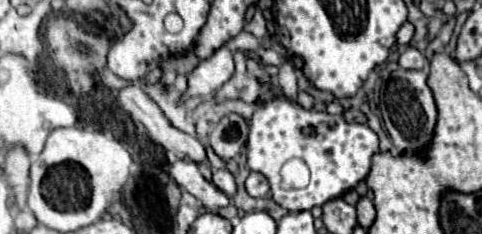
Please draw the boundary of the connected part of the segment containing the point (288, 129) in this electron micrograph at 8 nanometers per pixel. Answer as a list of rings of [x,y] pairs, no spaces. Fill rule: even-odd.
[[[276,95],[274,99],[262,101],[258,109],[254,111],[250,119],[250,135],[248,135],[248,169],[262,173],[268,183],[270,183],[270,193],[272,199],[284,207],[290,213],[300,213],[300,211],[310,211],[316,205],[324,205],[330,199],[342,197],[348,191],[356,189],[360,181],[366,179],[372,167],[372,157],[380,151],[378,149],[378,135],[368,127],[368,125],[358,125],[358,123],[348,123],[344,115],[330,115],[326,111],[316,111],[316,109],[304,109],[302,105],[290,101],[284,95]],[[300,157],[306,161],[310,167],[310,185],[304,189],[284,189],[282,179],[280,179],[280,167],[292,159]]]

